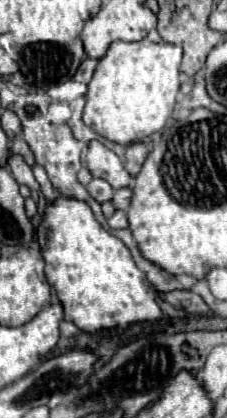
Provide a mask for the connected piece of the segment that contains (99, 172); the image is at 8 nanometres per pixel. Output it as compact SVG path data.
M99 140L89 142L85 164L87 164L89 172L93 174L93 178L107 180L115 190L131 184L131 176L125 170L123 162L117 158L115 152L105 148Z

